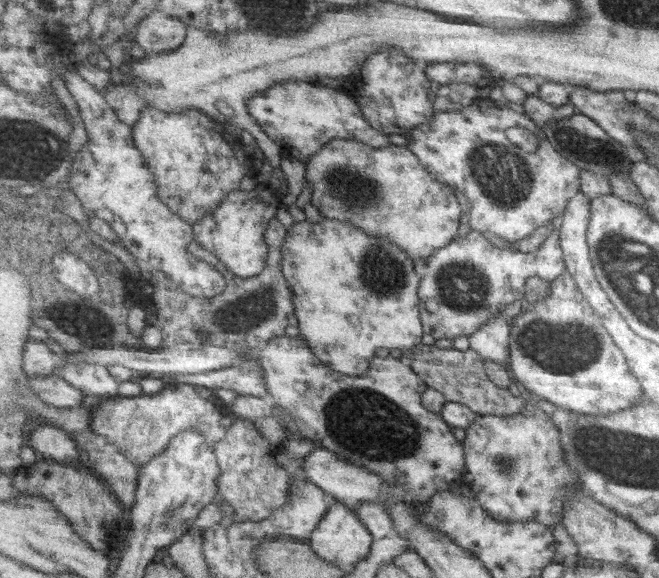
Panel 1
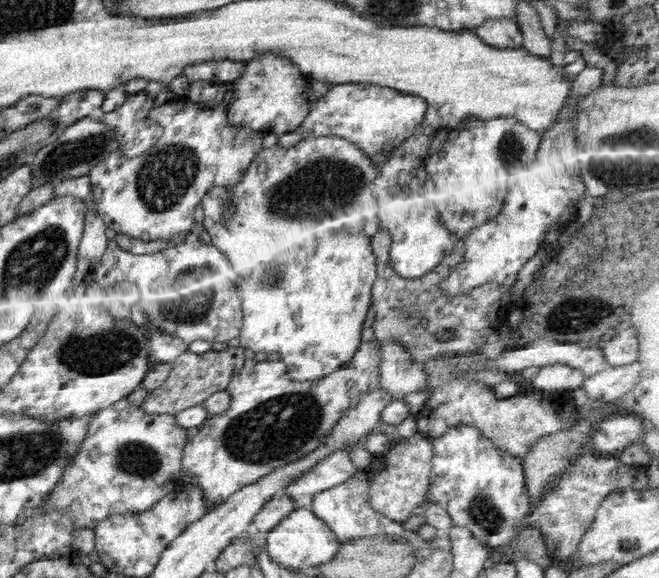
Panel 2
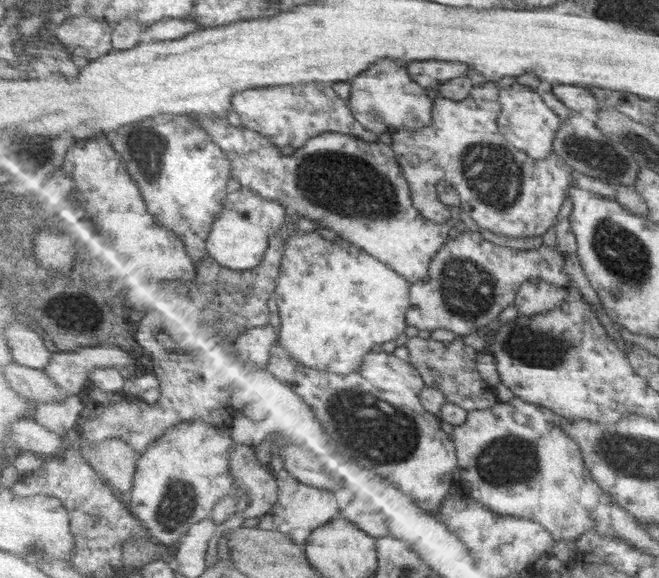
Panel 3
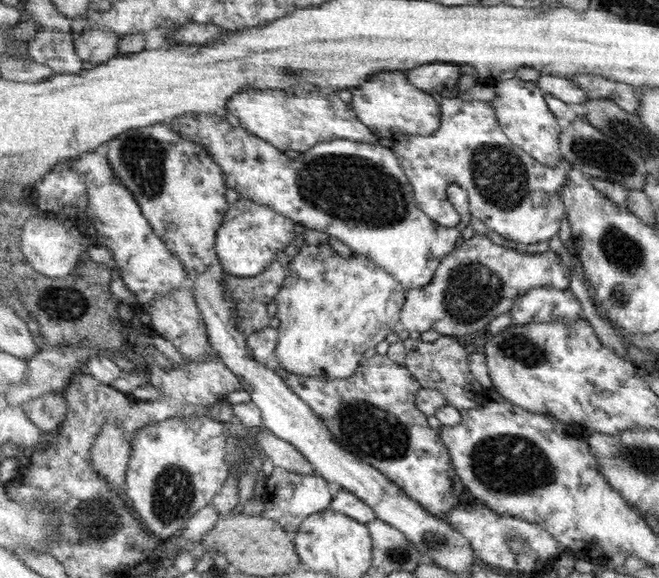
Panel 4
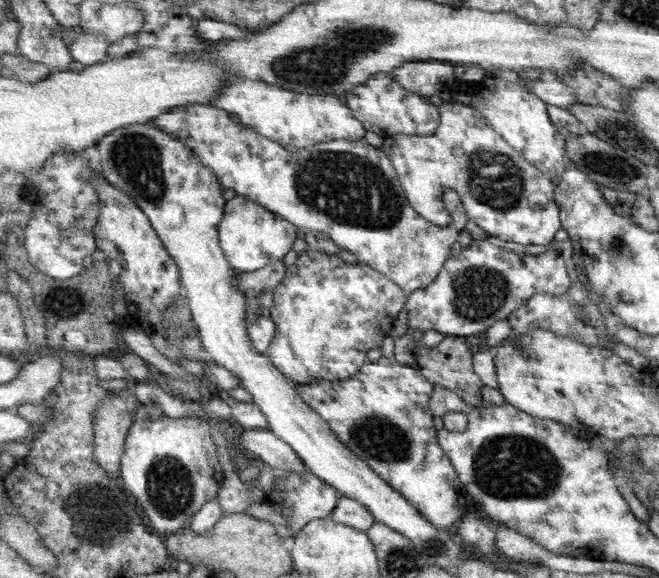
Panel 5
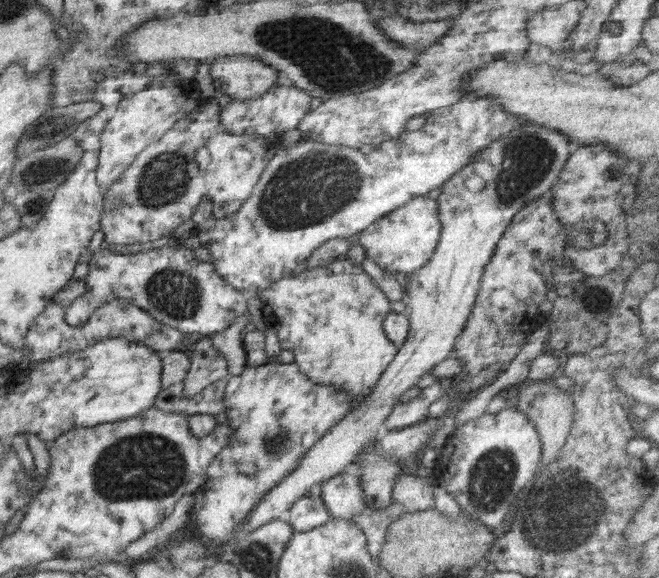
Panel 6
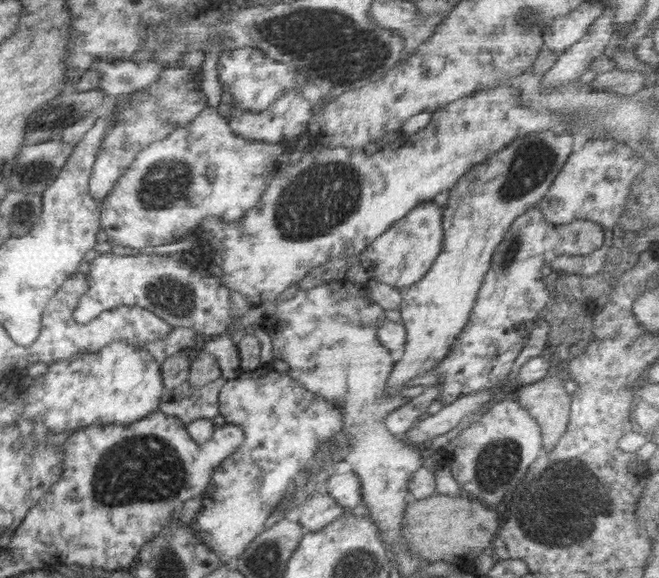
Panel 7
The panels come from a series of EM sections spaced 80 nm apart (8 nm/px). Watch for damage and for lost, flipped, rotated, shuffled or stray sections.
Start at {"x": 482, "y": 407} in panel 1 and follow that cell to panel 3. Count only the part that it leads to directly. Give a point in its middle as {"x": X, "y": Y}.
{"x": 452, "y": 367}

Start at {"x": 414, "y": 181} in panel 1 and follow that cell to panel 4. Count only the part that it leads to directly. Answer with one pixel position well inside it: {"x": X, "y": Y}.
{"x": 356, "y": 191}

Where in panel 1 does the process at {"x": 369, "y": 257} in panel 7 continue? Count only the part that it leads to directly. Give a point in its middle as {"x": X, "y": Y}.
{"x": 236, "y": 231}

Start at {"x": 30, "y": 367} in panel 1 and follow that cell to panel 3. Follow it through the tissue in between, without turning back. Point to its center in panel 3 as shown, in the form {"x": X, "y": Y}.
{"x": 28, "y": 347}

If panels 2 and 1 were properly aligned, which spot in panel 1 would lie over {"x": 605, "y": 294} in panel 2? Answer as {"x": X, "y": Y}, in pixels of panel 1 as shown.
{"x": 47, "y": 292}

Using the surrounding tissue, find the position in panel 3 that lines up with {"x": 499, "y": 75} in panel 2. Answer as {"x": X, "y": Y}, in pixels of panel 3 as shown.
{"x": 161, "y": 71}

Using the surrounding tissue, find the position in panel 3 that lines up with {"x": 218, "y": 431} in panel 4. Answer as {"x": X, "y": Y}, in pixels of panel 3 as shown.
{"x": 221, "y": 434}

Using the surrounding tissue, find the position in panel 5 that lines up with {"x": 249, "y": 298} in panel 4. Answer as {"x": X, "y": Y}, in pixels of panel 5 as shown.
{"x": 248, "y": 293}

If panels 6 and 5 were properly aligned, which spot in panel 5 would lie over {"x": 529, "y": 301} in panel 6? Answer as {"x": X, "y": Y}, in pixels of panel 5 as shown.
{"x": 129, "y": 301}

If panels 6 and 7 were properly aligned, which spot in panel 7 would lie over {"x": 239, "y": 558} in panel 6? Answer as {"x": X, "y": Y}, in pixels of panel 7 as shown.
{"x": 245, "y": 566}

